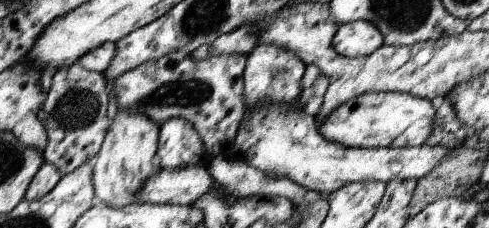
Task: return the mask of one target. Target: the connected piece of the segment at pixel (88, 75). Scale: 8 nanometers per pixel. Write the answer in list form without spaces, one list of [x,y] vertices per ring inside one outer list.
[[[79,63],[54,73],[51,88],[42,109],[48,115],[45,130],[47,146],[43,161],[53,163],[61,175],[66,175],[83,163],[94,161],[111,126],[108,121],[108,81],[105,75],[90,71]]]

